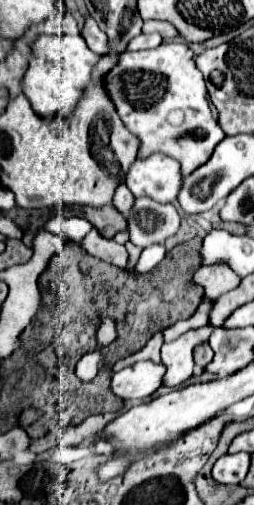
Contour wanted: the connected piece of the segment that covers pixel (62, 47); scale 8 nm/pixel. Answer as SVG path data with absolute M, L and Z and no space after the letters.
M40 34L30 44L32 56L28 68L22 76L22 94L30 100L32 108L40 116L54 116L54 114L70 114L76 102L80 100L82 86L90 80L92 64L98 60L98 54L86 48L86 42L80 36L46 36Z

